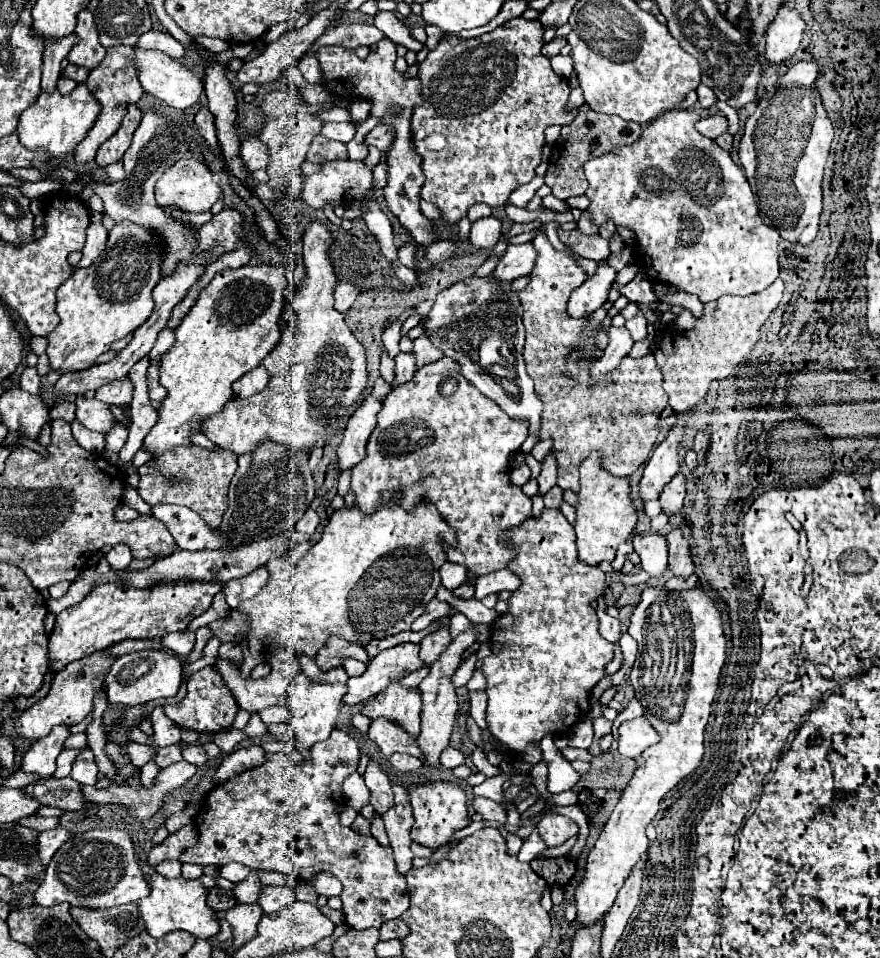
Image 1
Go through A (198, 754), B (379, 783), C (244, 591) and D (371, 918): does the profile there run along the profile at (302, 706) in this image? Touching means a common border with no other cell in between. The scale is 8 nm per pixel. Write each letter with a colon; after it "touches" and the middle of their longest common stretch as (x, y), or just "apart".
A: apart
B: apart
C: apart
D: touches (326, 738)

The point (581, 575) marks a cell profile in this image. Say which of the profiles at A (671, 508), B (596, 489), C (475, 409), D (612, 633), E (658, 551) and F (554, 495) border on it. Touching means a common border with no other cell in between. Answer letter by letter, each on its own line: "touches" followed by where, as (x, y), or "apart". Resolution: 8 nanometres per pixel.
A: apart
B: touches (577, 551)
C: touches (512, 544)
D: touches (599, 632)
E: apart
F: touches (552, 508)

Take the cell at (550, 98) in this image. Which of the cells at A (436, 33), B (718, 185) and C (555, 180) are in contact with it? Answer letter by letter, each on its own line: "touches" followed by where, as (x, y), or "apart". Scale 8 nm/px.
A: touches (436, 44)
B: apart
C: touches (572, 119)

